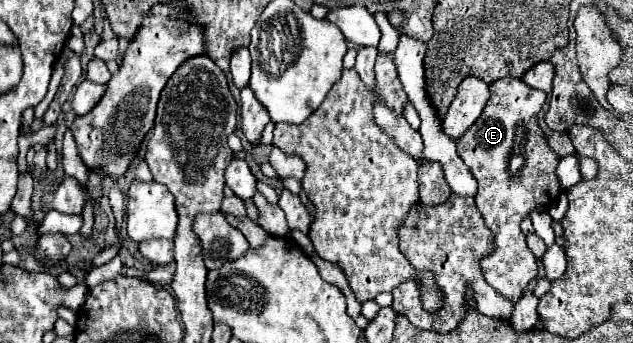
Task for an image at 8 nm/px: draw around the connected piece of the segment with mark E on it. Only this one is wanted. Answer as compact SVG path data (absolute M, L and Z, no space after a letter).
M505 77L501 81L491 83L489 91L491 91L491 97L489 97L481 117L457 141L457 153L479 183L475 203L485 219L485 225L495 235L495 251L489 257L481 259L481 271L485 275L485 281L493 289L497 289L497 293L501 293L509 301L517 303L517 299L523 295L527 283L537 275L537 261L535 261L533 253L527 249L525 235L521 233L519 223L527 217L529 211L533 211L535 207L549 207L551 201L555 201L561 195L559 179L555 175L559 157L553 157L553 151L545 145L545 137L537 125L537 113L541 111L545 97L547 97L543 91L529 89L529 85L525 85L521 79L513 79L513 77Z

